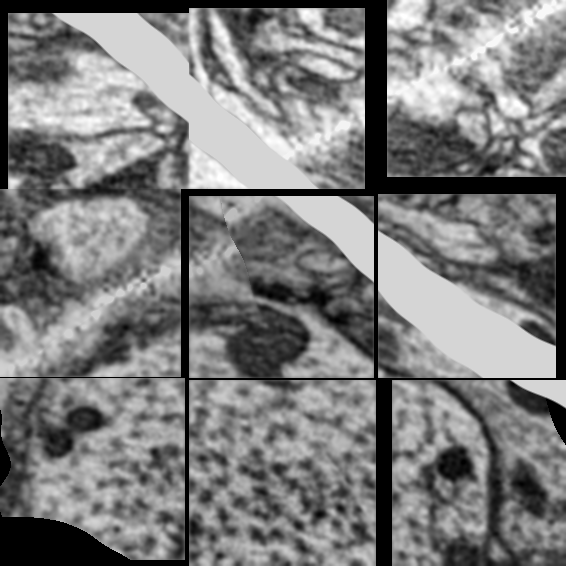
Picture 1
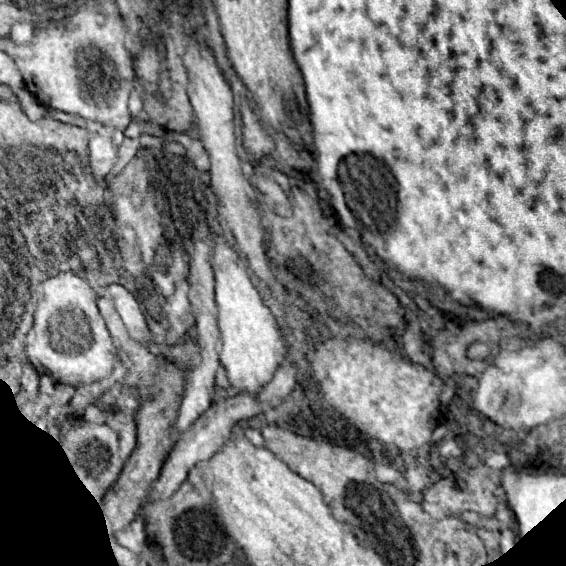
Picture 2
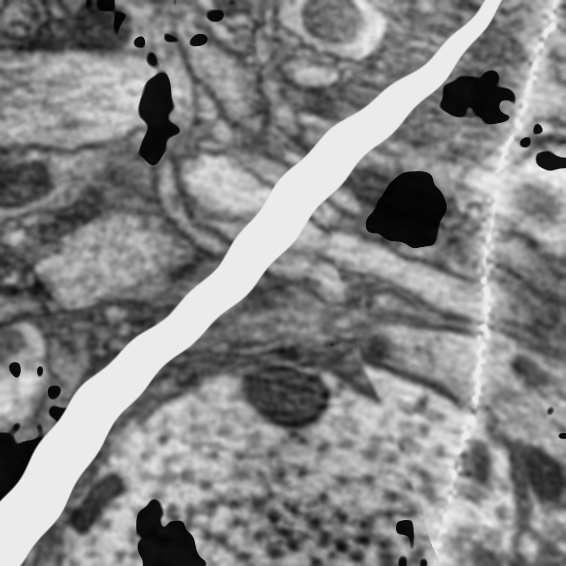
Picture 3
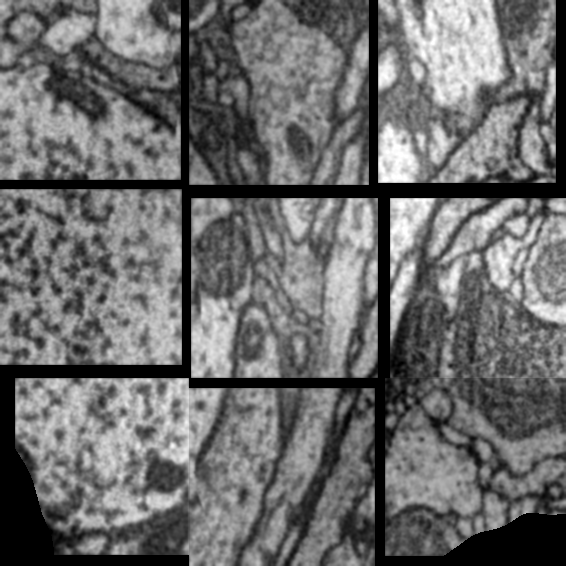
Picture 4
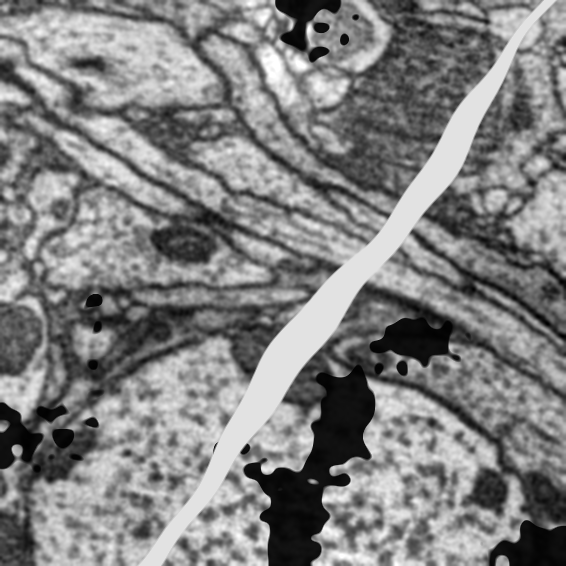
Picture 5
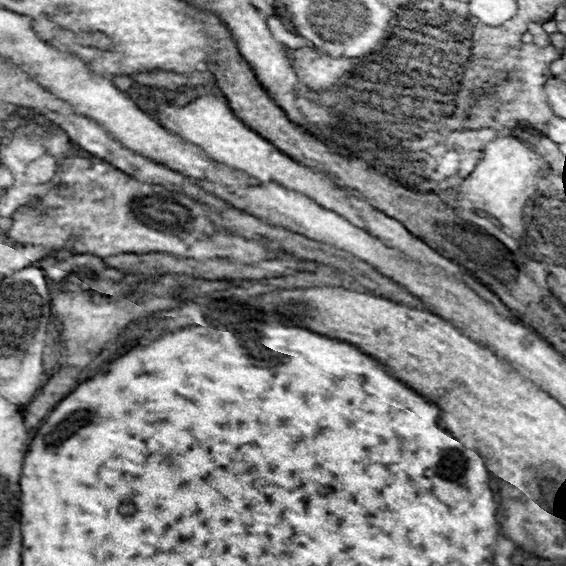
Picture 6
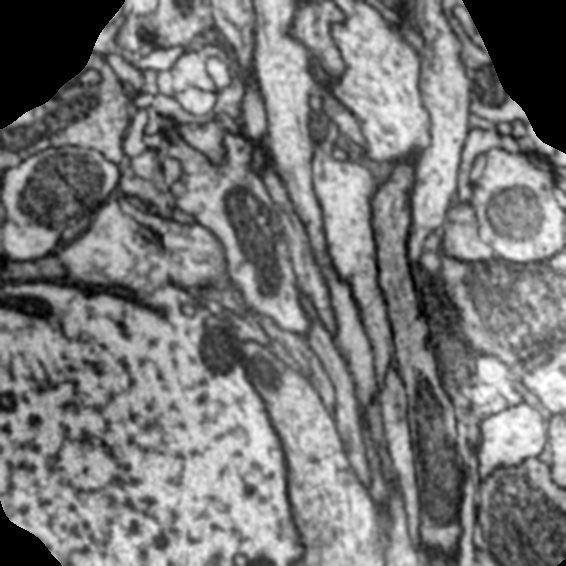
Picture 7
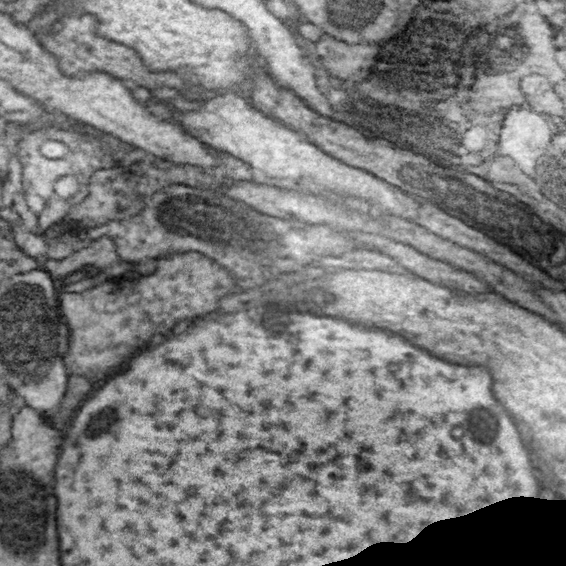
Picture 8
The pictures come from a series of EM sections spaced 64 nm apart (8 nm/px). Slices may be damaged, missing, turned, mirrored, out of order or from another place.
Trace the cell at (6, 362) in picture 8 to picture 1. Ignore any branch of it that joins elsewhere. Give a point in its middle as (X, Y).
(0, 343)

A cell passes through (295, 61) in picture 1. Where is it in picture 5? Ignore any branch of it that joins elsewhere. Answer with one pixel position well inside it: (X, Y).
(324, 92)

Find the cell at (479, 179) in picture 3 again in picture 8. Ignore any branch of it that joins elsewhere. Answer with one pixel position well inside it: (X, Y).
(476, 139)

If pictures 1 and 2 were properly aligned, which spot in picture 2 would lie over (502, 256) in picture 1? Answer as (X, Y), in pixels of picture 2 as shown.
(196, 57)

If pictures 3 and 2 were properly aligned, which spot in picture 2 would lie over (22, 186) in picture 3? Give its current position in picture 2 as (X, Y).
(371, 503)

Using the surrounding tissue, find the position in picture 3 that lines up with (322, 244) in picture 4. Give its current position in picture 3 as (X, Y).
(299, 297)

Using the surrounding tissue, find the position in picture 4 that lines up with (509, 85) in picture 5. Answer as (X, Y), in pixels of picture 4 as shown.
(545, 406)

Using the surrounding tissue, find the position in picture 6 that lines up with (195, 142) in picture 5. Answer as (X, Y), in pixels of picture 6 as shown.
(173, 107)

